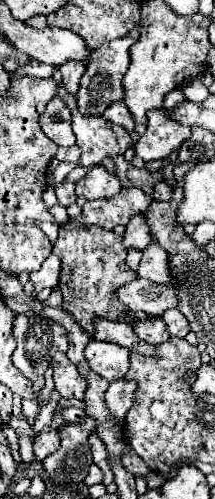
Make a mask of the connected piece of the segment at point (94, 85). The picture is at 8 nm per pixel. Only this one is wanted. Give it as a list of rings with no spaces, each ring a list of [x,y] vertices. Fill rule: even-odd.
[[[137,27],[123,39],[119,41],[111,41],[99,49],[95,49],[95,63],[91,61],[91,65],[87,65],[87,71],[85,75],[81,77],[81,87],[79,87],[79,93],[77,93],[77,109],[83,113],[83,115],[93,115],[93,117],[99,117],[103,115],[103,111],[115,103],[115,101],[123,101],[125,97],[125,89],[121,85],[123,81],[123,75],[129,67],[129,47],[133,45],[133,41],[137,41]]]

